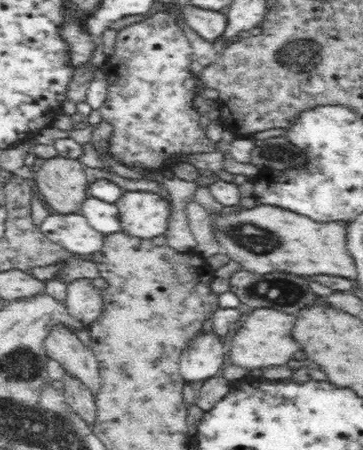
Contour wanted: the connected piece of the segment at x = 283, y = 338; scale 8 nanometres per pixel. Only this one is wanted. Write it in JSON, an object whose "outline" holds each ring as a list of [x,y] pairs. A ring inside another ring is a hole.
{"outline":[[[258,308],[251,310],[243,319],[242,327],[237,329],[230,344],[231,361],[248,370],[272,365],[284,365],[292,359],[294,353],[300,351],[300,343],[292,337],[292,327],[296,317],[284,315],[279,311]]]}

